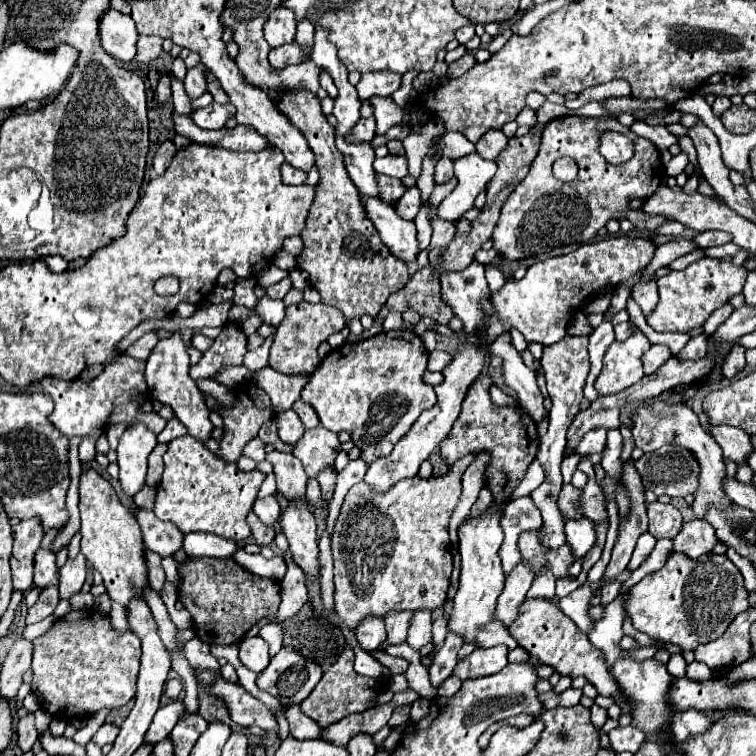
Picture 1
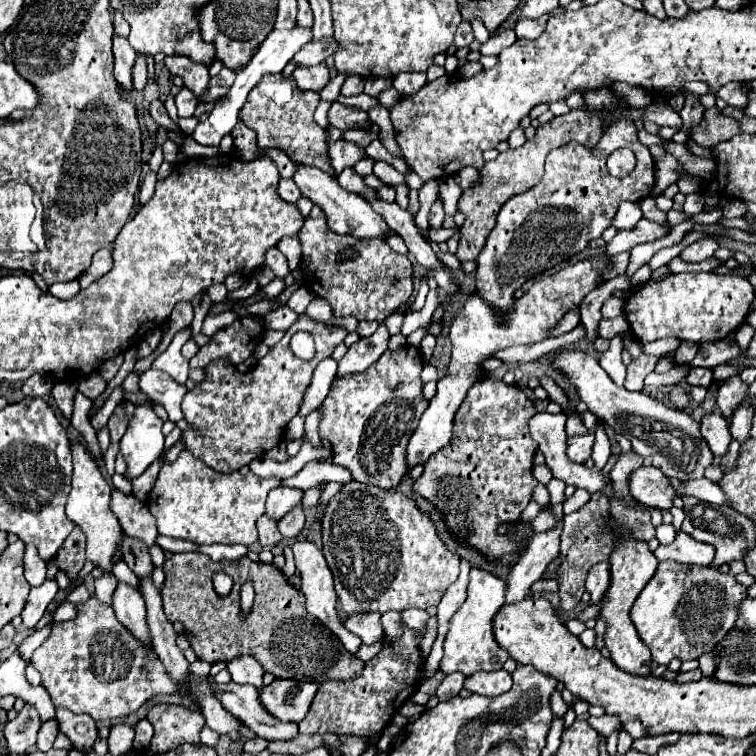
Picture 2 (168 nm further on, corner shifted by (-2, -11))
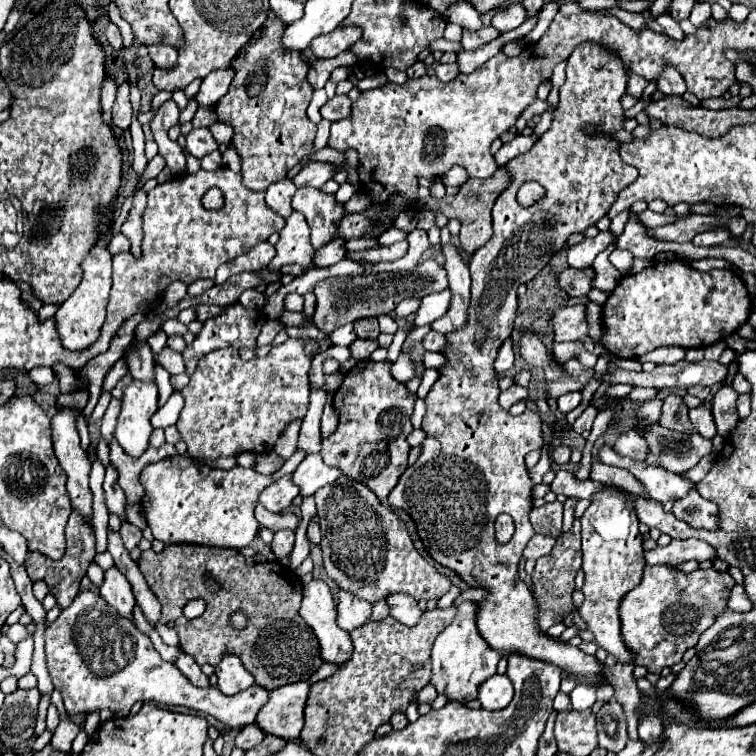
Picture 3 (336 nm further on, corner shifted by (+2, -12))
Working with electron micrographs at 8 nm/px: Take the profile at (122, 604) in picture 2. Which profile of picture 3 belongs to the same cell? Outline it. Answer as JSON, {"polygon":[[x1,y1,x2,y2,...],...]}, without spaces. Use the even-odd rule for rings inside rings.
{"polygon":[[117,568,105,572,105,582,99,588,99,592,107,600,107,604,113,606,121,616,133,620,133,608,137,602,127,578,121,572,117,572]]}

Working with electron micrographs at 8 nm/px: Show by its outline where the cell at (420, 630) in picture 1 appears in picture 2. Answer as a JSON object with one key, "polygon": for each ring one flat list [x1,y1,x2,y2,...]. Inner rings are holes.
{"polygon":[[407,609,407,611,401,611,401,619,403,619,403,623,409,625,411,629,419,631,419,629,425,627,429,615,427,615,427,611,423,611,423,609]]}

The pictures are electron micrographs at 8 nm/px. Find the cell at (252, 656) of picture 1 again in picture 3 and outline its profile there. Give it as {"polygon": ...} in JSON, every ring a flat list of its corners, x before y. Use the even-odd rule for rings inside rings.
{"polygon":[[225,656,217,666,215,666,215,674,219,678,217,688,223,694,237,694,241,690,247,690,255,684,253,676,245,670,245,666,241,664,241,660,237,656]]}

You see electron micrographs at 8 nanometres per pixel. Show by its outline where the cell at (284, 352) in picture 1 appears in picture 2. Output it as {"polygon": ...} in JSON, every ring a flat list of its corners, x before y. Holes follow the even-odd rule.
{"polygon":[[303,313,299,315,299,321,287,329,285,337,271,347,251,371,239,373,233,363,225,363,225,359,209,363,209,367,205,367,205,379,189,389,183,399,185,421,193,427,183,433,185,447,197,459,221,473,239,471,239,467,247,465,251,459,273,449,283,439,285,425,299,413,317,363,329,357,345,337,347,331,343,327,325,327],[297,331,309,331,315,339,317,353,309,363,295,357,289,347,289,341]]}

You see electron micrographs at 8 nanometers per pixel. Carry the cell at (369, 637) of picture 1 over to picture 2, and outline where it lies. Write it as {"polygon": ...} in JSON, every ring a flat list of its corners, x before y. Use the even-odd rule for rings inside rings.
{"polygon":[[371,611,365,615,349,615,345,619,345,627,353,635,361,637,361,641,365,645,371,645,371,643,377,643,383,639,383,627,381,627,379,619,381,619,381,615,371,613]]}

